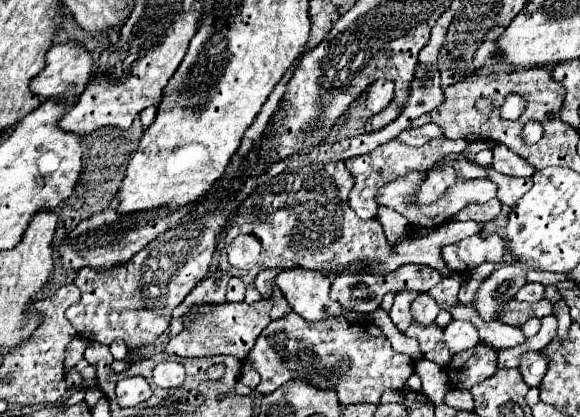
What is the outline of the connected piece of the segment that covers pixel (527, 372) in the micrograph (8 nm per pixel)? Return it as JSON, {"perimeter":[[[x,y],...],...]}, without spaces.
{"perimeter":[[[534,351],[534,353],[526,353],[522,357],[522,363],[520,363],[520,373],[524,377],[524,381],[530,385],[530,387],[538,387],[542,377],[546,375],[546,369],[548,369],[548,357],[544,357],[542,353]]]}

